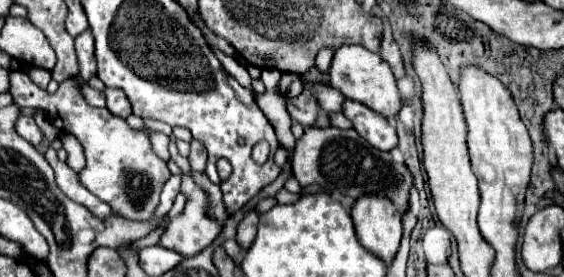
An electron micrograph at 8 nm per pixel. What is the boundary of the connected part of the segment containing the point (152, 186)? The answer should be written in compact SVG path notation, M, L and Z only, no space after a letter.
M20 71L16 105L44 109L50 123L54 121L60 129L72 133L82 143L86 153L86 167L80 171L80 183L98 199L108 203L114 211L120 211L124 219L146 221L148 215L154 213L162 185L170 177L166 161L158 159L158 155L150 149L150 141L144 133L130 129L124 119L112 115L108 109L96 109L88 105L82 97L84 83L86 81L80 79L80 75L72 77L64 81L54 95L50 95L32 83L24 71Z

